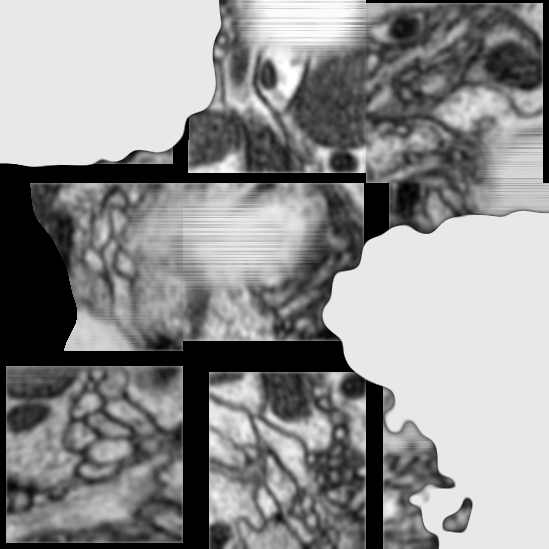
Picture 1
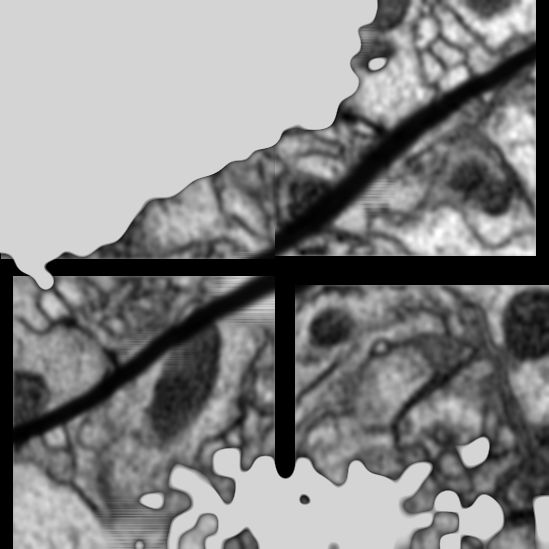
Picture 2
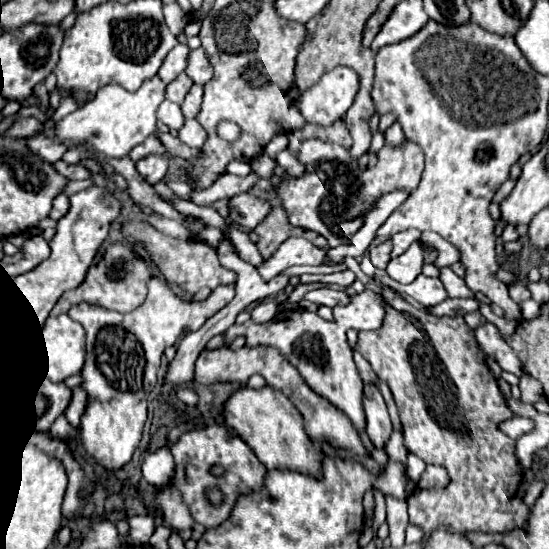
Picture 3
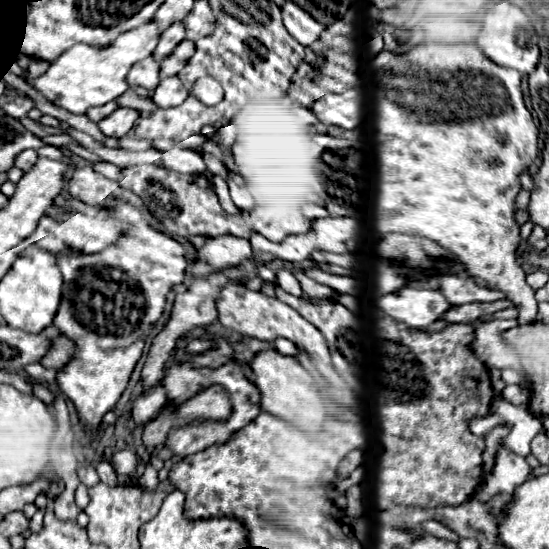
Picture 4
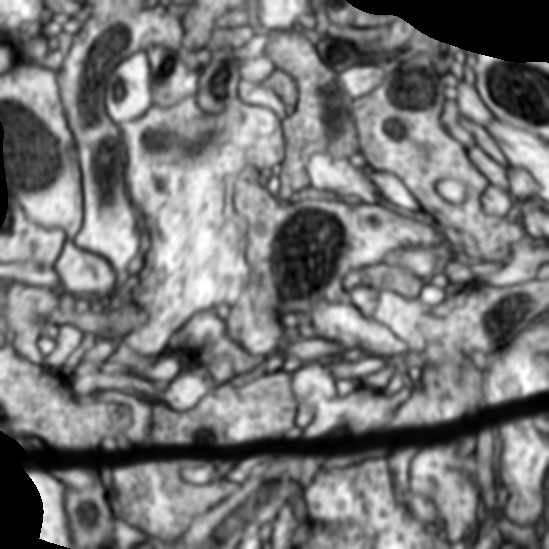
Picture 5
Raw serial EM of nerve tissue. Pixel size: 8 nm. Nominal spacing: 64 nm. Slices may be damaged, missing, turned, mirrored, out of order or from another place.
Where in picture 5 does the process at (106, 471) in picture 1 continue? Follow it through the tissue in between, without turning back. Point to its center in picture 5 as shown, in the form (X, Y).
(495, 203)

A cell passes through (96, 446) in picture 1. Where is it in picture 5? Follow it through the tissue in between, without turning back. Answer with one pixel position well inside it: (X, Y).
(523, 183)

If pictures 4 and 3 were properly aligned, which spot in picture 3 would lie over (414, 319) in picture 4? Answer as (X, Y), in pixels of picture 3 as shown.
(426, 305)

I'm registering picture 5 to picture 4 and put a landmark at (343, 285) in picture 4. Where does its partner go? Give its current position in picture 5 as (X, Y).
(348, 370)

